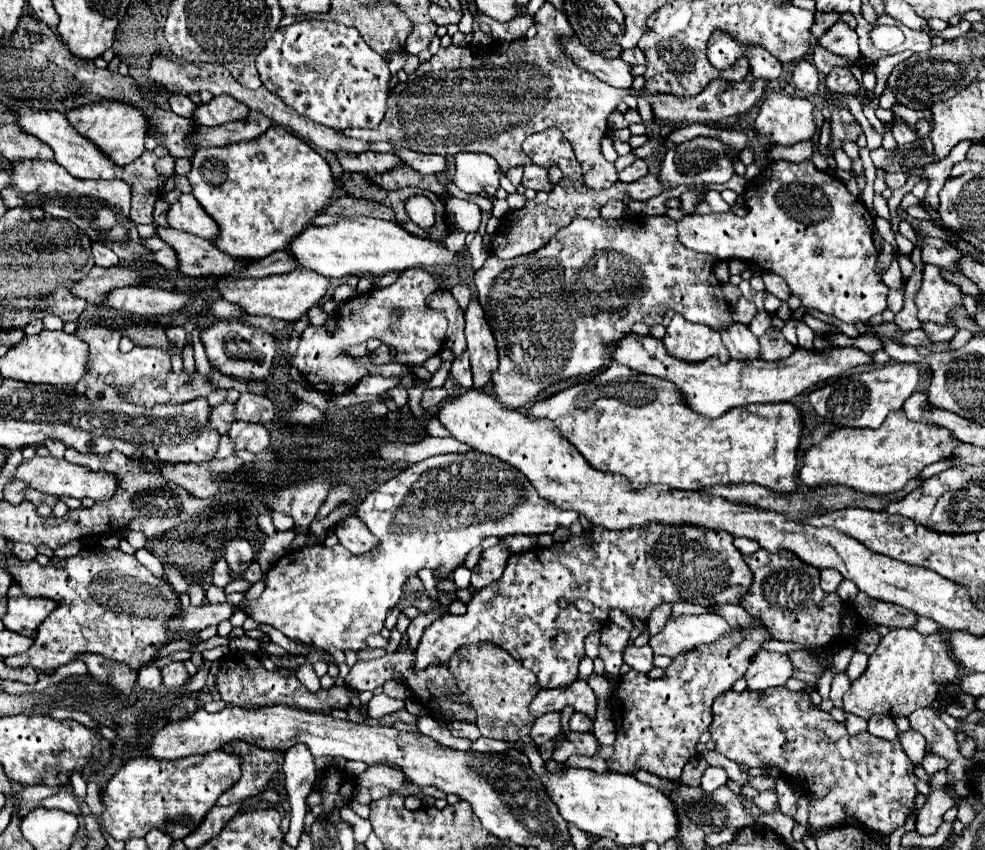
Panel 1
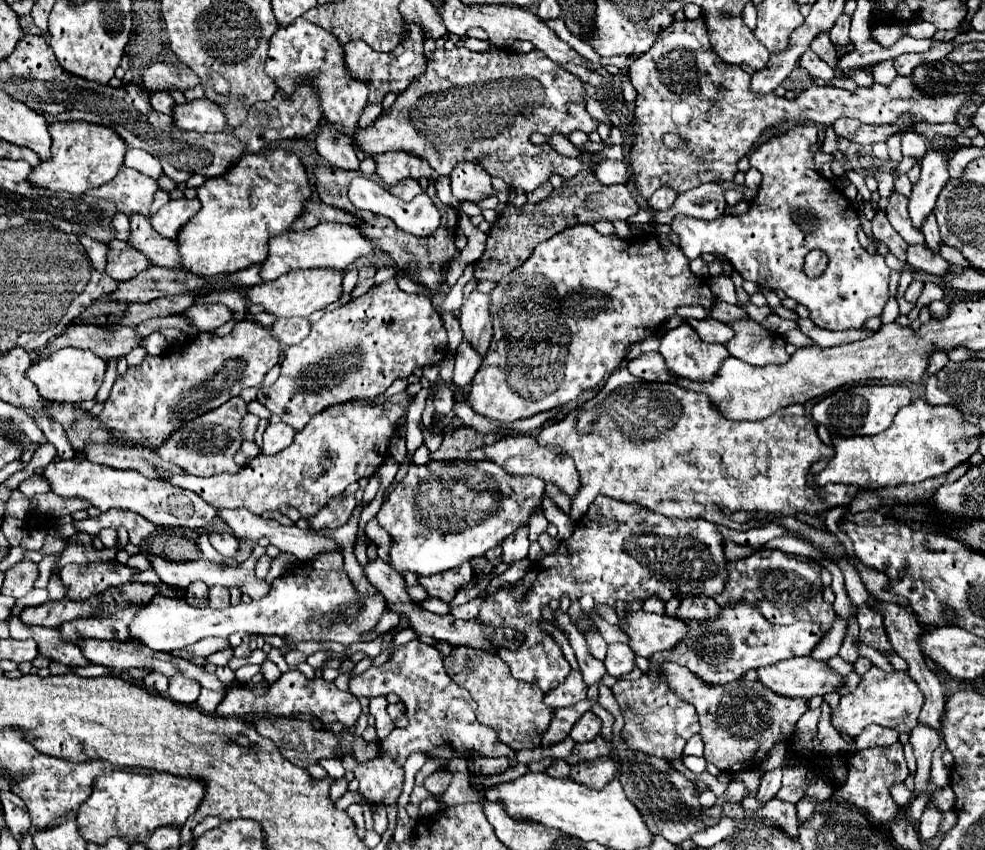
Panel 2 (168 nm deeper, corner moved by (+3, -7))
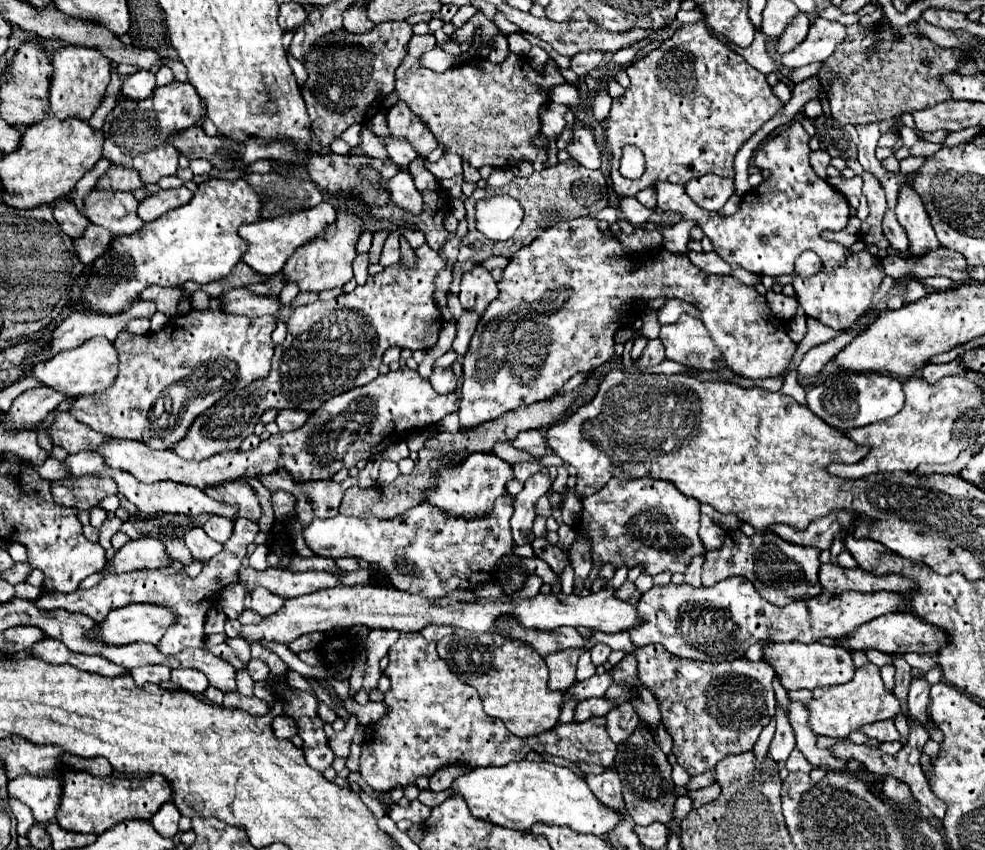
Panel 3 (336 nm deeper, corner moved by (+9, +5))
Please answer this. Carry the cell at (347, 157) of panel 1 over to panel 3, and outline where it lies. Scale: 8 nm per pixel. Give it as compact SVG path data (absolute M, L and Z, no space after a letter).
M385 21L375 25L371 31L363 35L349 33L345 29L339 29L335 33L329 33L321 39L317 39L311 45L311 51L305 55L305 69L307 69L307 81L301 87L309 117L313 121L313 135L319 139L323 147L329 147L329 143L339 137L349 125L369 121L381 107L385 97L395 89L395 71L403 57L407 55L407 43L413 37L413 27L407 21Z

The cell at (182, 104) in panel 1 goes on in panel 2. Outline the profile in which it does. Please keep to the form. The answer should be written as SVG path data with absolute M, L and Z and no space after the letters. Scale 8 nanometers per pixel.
M157 93L157 95L151 95L151 107L159 113L165 113L165 115L171 115L173 113L173 107L175 107L175 101L169 93Z

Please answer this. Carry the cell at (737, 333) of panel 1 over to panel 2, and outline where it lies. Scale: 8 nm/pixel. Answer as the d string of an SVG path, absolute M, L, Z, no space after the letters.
M687 319L689 325L693 325L693 329L697 329L699 337L707 343L721 343L721 345L727 345L735 333L729 325L725 323L719 323L715 319L703 319L703 321L697 321L697 319Z

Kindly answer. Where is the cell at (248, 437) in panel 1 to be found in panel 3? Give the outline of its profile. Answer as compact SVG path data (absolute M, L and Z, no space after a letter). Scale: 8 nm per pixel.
M283 409L283 411L279 411L279 415L277 415L277 425L279 425L281 431L293 431L293 429L303 427L307 419L309 419L309 413L307 413L307 411Z

